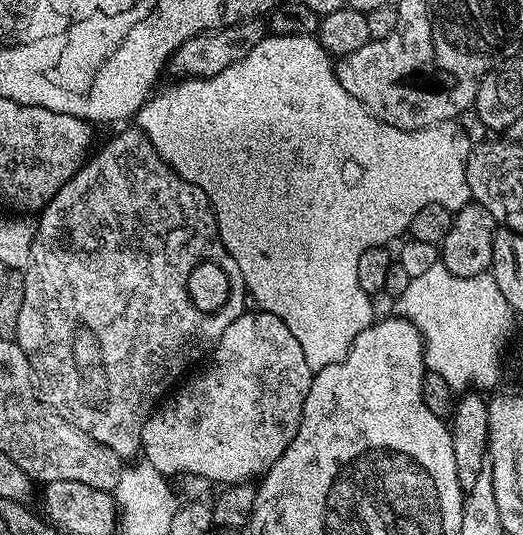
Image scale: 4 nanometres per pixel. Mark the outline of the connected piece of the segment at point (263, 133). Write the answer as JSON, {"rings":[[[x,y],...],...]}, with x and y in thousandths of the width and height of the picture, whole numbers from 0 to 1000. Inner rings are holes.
{"rings":[[[528,62],[524,65],[505,65],[499,73],[499,80],[491,80],[491,88],[484,88],[484,95],[476,95],[476,103],[468,103],[468,110],[461,110],[455,118],[446,118],[446,125],[430,125],[430,133],[423,133],[423,140],[407,140],[405,144],[359,144],[356,148],[342,148],[333,153],[337,159],[327,159],[321,166],[306,164],[302,172],[287,181],[266,204],[262,213],[264,239],[272,241],[281,250],[281,258],[293,267],[293,275],[308,292],[319,299],[319,307],[335,316],[344,329],[352,331],[356,338],[365,338],[377,350],[394,363],[398,374],[403,379],[405,391],[392,391],[392,421],[384,413],[384,421],[373,421],[373,424],[384,424],[388,436],[396,432],[396,447],[426,449],[426,462],[432,479],[453,497],[461,499],[461,514],[465,516],[465,527],[472,533],[472,544],[478,561],[489,563],[493,576],[507,585],[520,585],[530,589],[530,596],[537,596],[545,604],[545,611],[553,611],[553,619],[560,619],[560,628],[568,632],[568,643],[576,649],[576,658],[583,664],[583,679],[591,679],[591,686],[597,693],[608,693],[629,686],[625,680],[625,652],[656,652],[663,660],[671,652],[675,634],[683,634],[683,626],[690,626],[690,619],[698,619],[698,611],[706,611],[709,602],[719,598],[721,585],[709,572],[713,563],[711,550],[700,548],[690,536],[690,529],[683,529],[683,484],[690,484],[690,477],[698,469],[707,465],[723,465],[727,462],[746,460],[748,449],[753,443],[769,445],[772,437],[784,430],[786,411],[790,402],[797,402],[797,394],[805,394],[805,387],[820,387],[822,383],[841,383],[859,393],[880,391],[889,387],[901,376],[901,359],[897,357],[897,342],[893,340],[893,299],[901,288],[904,277],[904,264],[893,258],[895,243],[887,236],[880,234],[876,224],[847,226],[839,234],[822,234],[813,241],[761,241],[751,237],[744,230],[725,226],[707,207],[675,178],[667,178],[667,170],[660,170],[660,163],[652,159],[646,146],[641,140],[637,123],[637,110],[631,101],[618,92],[618,82],[610,79],[608,67],[597,65],[585,69],[583,65],[537,65]]]}

